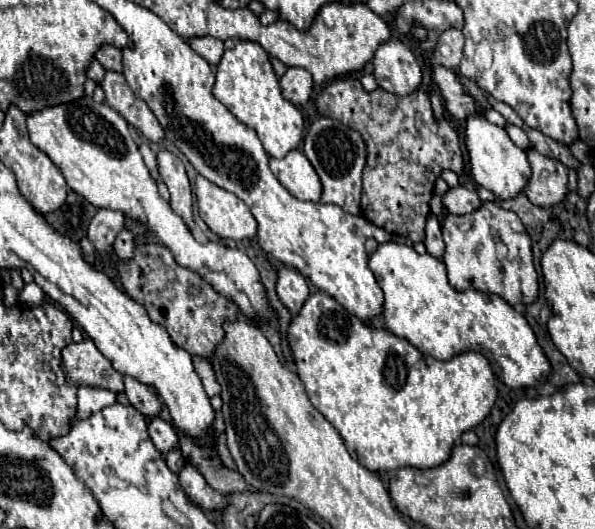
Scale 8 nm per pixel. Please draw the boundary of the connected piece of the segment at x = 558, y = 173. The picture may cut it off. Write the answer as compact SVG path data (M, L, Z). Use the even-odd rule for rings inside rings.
M533 147L525 149L531 165L531 177L523 189L523 195L537 207L551 207L565 199L567 195L567 175L569 169L553 157L545 157Z

